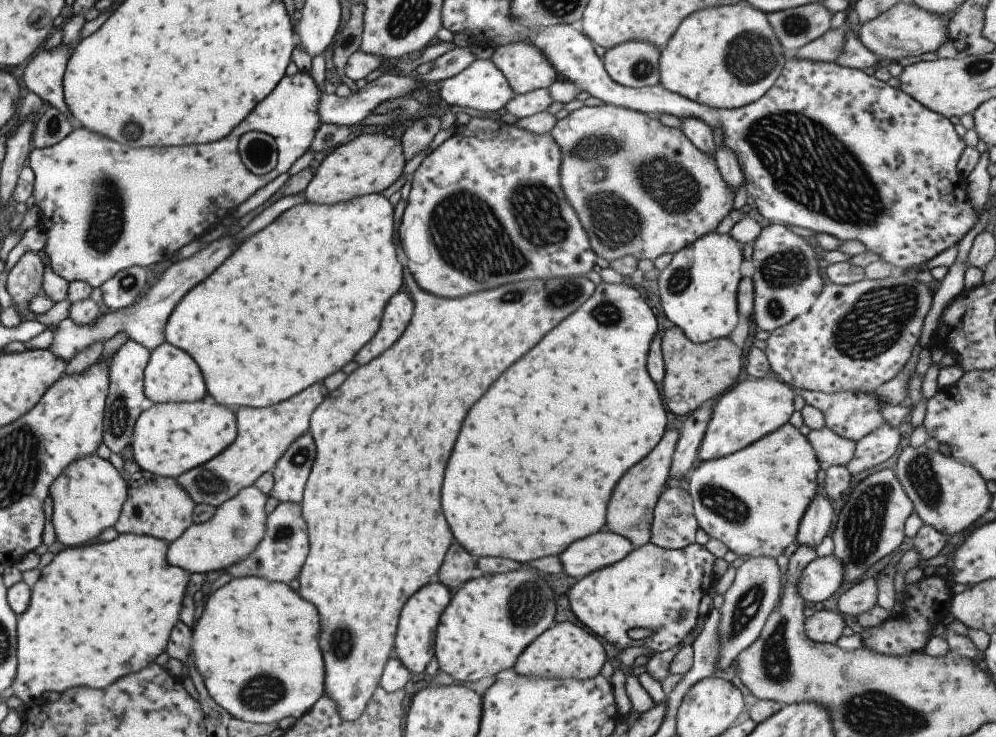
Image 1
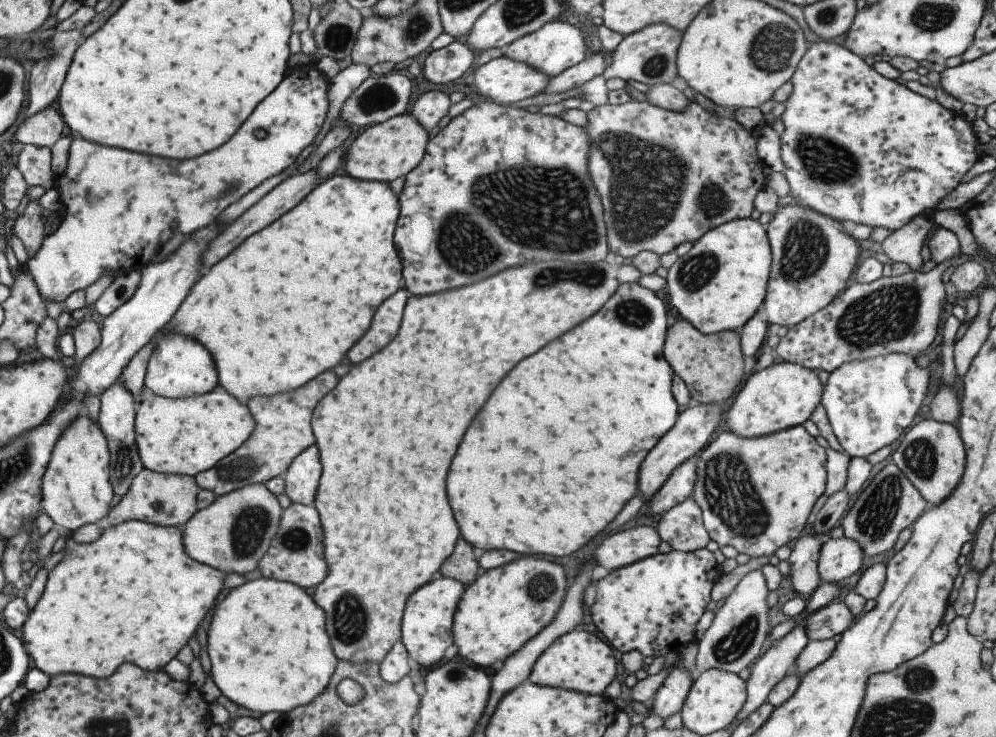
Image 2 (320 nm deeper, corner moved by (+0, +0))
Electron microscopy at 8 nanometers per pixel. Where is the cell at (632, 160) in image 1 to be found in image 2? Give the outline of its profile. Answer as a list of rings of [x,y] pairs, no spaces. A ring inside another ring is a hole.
[[[629,101],[620,105],[596,105],[586,112],[586,124],[583,128],[588,134],[590,142],[588,150],[587,166],[589,166],[589,176],[593,180],[593,186],[601,198],[603,204],[603,220],[607,228],[606,239],[608,250],[623,258],[634,257],[641,251],[649,251],[656,255],[671,252],[681,242],[695,242],[702,234],[709,229],[732,221],[733,219],[746,219],[753,212],[753,199],[759,190],[765,188],[765,181],[769,174],[765,164],[755,153],[757,144],[757,133],[753,130],[745,129],[733,119],[734,109],[715,105],[713,109],[707,110],[701,107],[696,101],[688,102],[685,108],[680,111],[665,110],[664,108],[652,105],[649,101]],[[645,180],[651,180],[651,196],[645,188]]]

